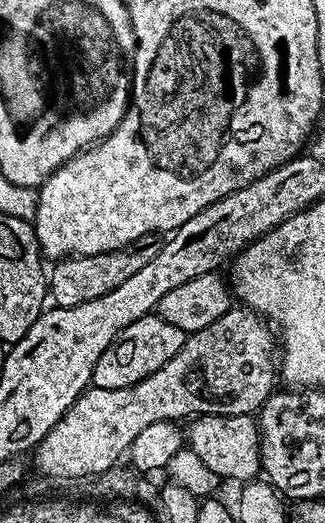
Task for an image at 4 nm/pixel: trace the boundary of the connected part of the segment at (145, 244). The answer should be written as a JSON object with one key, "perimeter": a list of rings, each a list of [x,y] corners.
{"perimeter":[[[146,235],[137,240],[134,245],[123,247],[119,251],[110,251],[100,255],[72,255],[58,260],[52,266],[55,268],[50,268],[49,271],[49,295],[54,306],[81,305],[82,302],[92,301],[93,298],[102,297],[111,290],[117,289],[158,253],[160,242],[159,235]]]}

